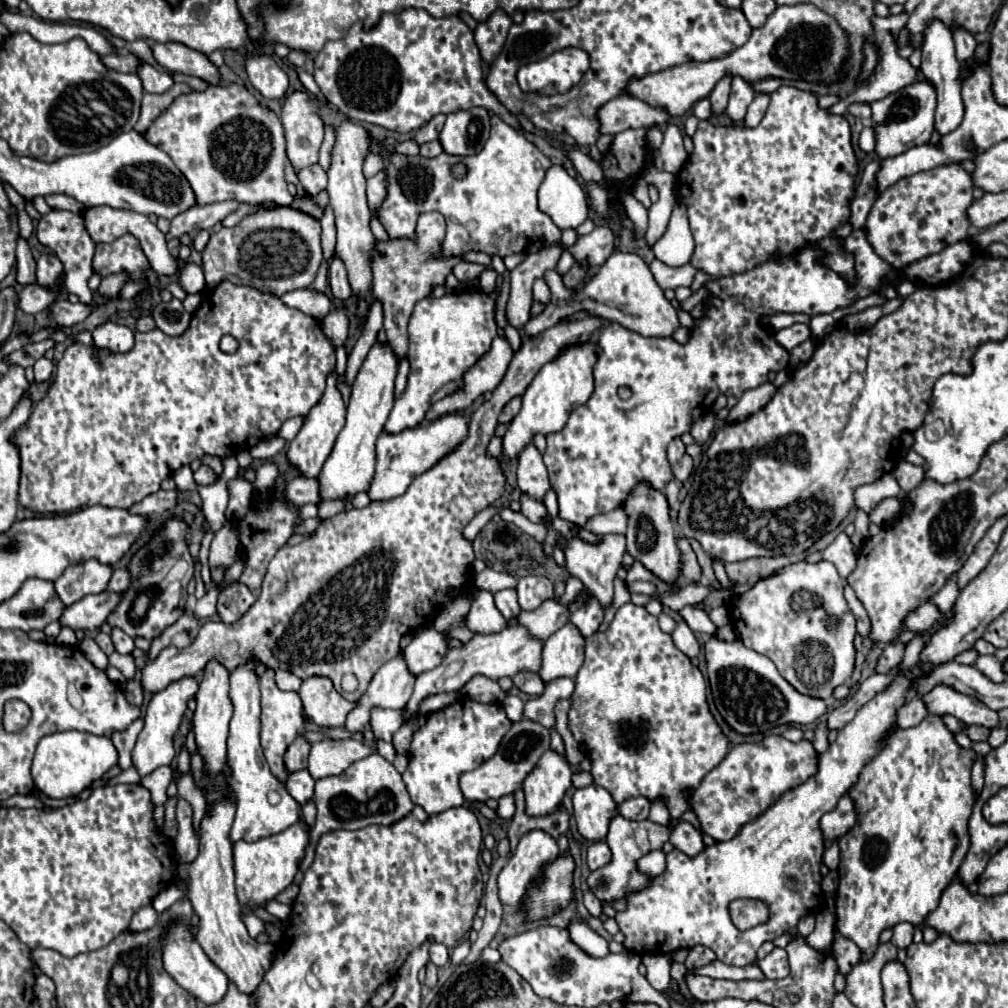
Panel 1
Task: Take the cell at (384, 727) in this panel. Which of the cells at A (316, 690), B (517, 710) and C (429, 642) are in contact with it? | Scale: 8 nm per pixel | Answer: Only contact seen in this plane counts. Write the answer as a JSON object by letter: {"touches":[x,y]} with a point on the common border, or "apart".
{"A":"apart","B":"apart","C":"apart"}

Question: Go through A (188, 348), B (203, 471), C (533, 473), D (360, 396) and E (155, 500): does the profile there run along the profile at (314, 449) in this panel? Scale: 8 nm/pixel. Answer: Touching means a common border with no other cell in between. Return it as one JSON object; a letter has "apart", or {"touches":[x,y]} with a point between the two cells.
{"A":{"touches":[321,395]},"B":"apart","C":"apart","D":{"touches":[335,442]},"E":"apart"}

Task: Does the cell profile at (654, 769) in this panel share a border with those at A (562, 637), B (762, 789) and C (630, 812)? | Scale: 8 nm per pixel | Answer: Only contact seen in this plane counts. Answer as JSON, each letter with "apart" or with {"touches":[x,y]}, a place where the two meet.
{"A":{"touches":[583,658]},"B":{"touches":[711,769]},"C":{"touches":[632,797]}}

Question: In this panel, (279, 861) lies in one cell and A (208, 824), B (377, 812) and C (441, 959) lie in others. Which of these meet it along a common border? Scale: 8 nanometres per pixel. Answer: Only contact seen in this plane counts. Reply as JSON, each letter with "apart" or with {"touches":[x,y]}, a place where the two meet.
{"A":{"touches":[235,881]},"B":{"touches":[306,846]},"C":"apart"}

